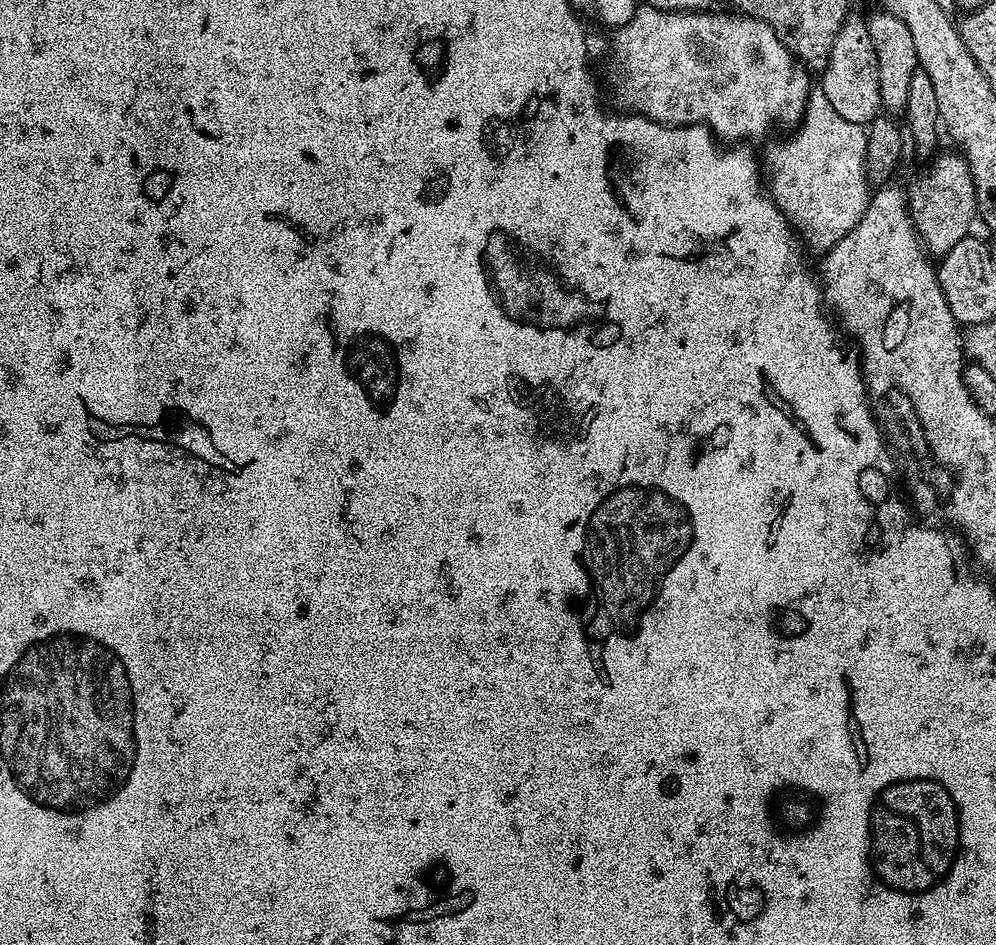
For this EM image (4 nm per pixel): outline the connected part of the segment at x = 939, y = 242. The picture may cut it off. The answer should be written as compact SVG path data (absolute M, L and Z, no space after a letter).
M937 151L925 163L929 164L925 166L924 173L906 188L908 212L912 215L912 224L916 228L916 235L920 237L924 251L932 258L942 258L947 252L954 250L954 246L958 246L958 242L962 242L962 238L966 238L973 231L972 219L978 216L976 187L974 186L974 178L970 174L970 166L964 161L963 155L959 151L951 151Z

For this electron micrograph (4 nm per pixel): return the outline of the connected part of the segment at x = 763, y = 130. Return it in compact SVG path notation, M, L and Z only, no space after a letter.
M647 6L637 7L630 22L615 29L613 36L616 37L612 40L608 84L621 104L619 107L659 124L705 124L713 136L724 142L752 142L748 140L766 135L771 124L799 125L808 105L810 83L807 74L799 68L797 57L766 22L740 14L733 17L716 14L712 10L663 12Z

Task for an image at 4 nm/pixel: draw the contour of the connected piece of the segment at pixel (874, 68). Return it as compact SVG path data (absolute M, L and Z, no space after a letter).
M849 18L844 21L842 30L832 47L832 53L826 57L827 64L828 69L824 72L822 87L826 98L830 98L830 106L834 106L834 110L838 110L838 114L842 114L842 118L846 118L850 122L861 126L871 124L877 116L881 115L882 105L878 94L878 58L874 58L874 46L870 42L870 30L863 19Z

